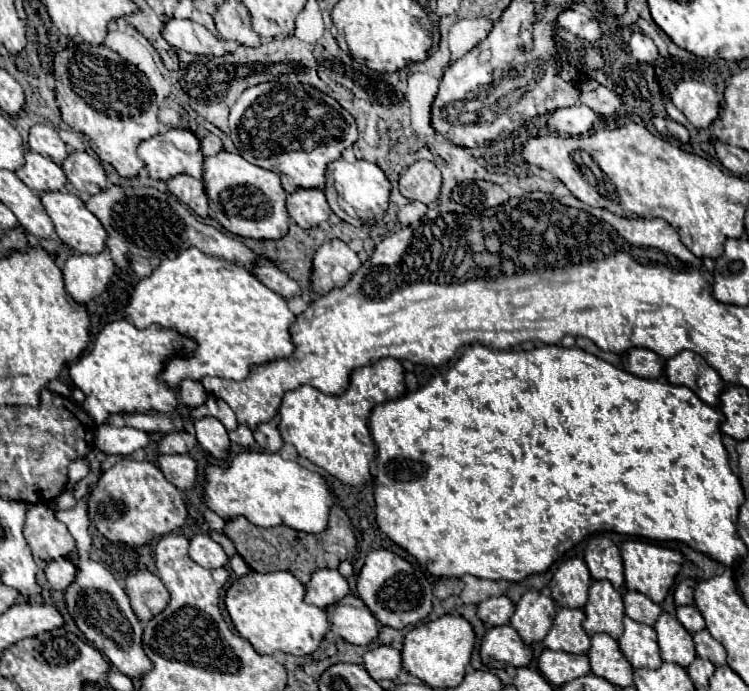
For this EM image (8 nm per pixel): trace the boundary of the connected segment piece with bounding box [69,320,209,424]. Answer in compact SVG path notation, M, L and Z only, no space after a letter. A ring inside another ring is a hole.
M115 320L103 326L99 332L93 350L85 356L81 356L71 368L71 380L77 388L85 392L83 410L97 422L105 424L109 414L121 414L121 412L173 412L177 406L189 406L197 408L205 404L208 393L201 386L201 382L183 380L181 382L181 398L175 398L175 392L169 390L163 382L157 380L157 374L163 368L165 358L169 358L173 352L191 352L193 342L177 336L173 330L161 328L157 324L151 324L145 330L135 328L127 320Z

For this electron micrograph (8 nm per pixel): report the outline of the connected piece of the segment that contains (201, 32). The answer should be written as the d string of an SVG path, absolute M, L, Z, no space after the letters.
M167 20L163 26L163 38L171 46L191 54L221 56L227 52L217 36L213 36L205 26L193 20Z

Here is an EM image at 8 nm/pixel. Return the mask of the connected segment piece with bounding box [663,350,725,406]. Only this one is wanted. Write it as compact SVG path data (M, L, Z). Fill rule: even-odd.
M681 350L665 362L663 374L671 384L693 390L705 404L719 406L719 394L725 388L725 382L699 354Z

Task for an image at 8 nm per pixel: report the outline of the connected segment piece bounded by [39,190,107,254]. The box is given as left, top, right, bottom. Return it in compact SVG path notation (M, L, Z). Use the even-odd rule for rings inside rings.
M69 192L39 194L47 216L53 220L57 236L79 254L97 254L105 248L107 232L85 204Z

